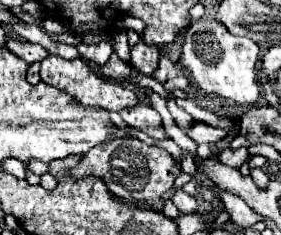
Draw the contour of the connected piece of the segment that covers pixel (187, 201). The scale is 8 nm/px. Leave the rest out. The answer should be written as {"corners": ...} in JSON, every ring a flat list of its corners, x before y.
{"corners":[[176,190,172,196,170,196,170,200,174,202,174,206,182,212,182,214,192,214,192,212,196,212,196,198,194,196,190,196,190,194,186,194,184,190]]}

